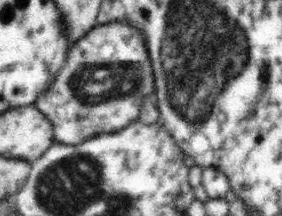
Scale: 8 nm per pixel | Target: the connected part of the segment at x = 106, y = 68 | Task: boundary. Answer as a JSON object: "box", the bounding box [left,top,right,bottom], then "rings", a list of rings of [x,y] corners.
{"box":[34,18,155,145],"rings":[[[114,18],[105,25],[98,24],[73,43],[61,69],[54,74],[49,86],[34,102],[35,107],[49,120],[55,143],[79,145],[91,137],[115,133],[136,121],[141,111],[142,98],[155,93],[155,74],[151,64],[146,45],[142,43],[138,31],[123,18]]]}

